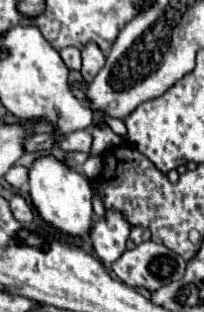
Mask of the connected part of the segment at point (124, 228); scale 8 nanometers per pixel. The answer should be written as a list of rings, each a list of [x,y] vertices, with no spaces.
[[[107,210],[103,220],[95,220],[93,230],[91,230],[91,242],[97,258],[105,264],[111,266],[127,246],[129,238],[129,224],[121,216],[121,212]]]

